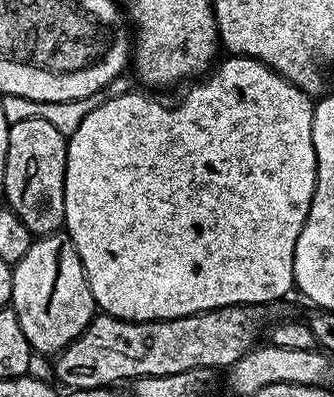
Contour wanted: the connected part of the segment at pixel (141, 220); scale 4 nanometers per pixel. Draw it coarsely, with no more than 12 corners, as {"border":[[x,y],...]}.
{"border":[[234,54],[96,103],[63,222],[100,313],[295,288],[315,105]]}

